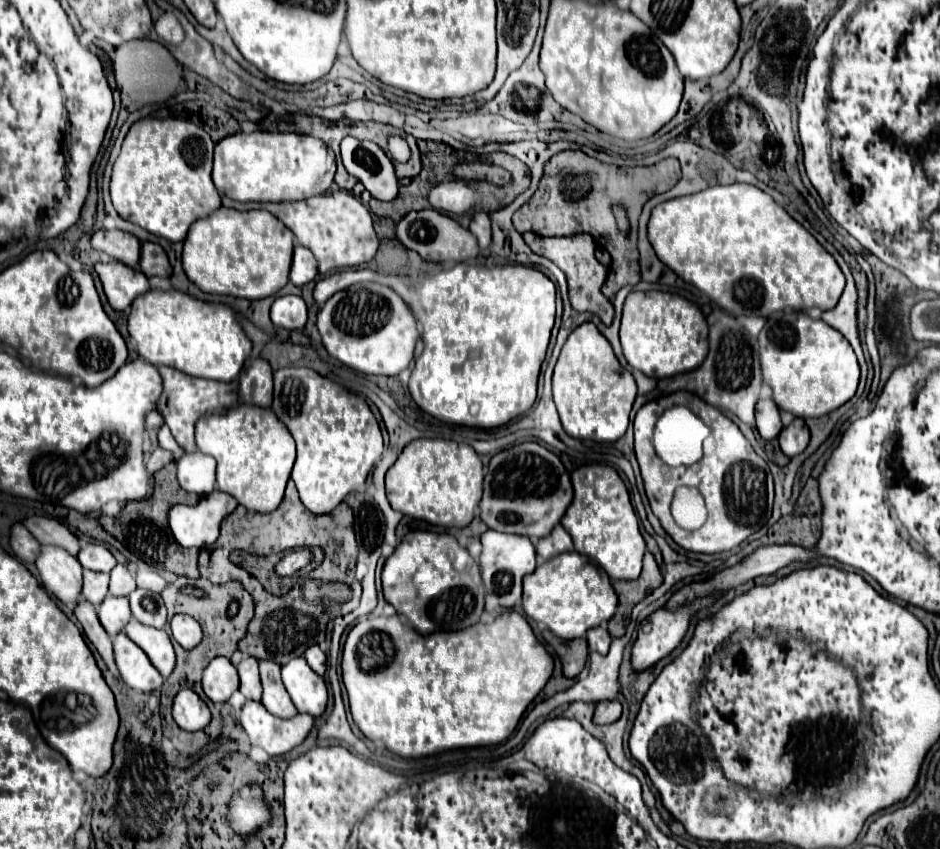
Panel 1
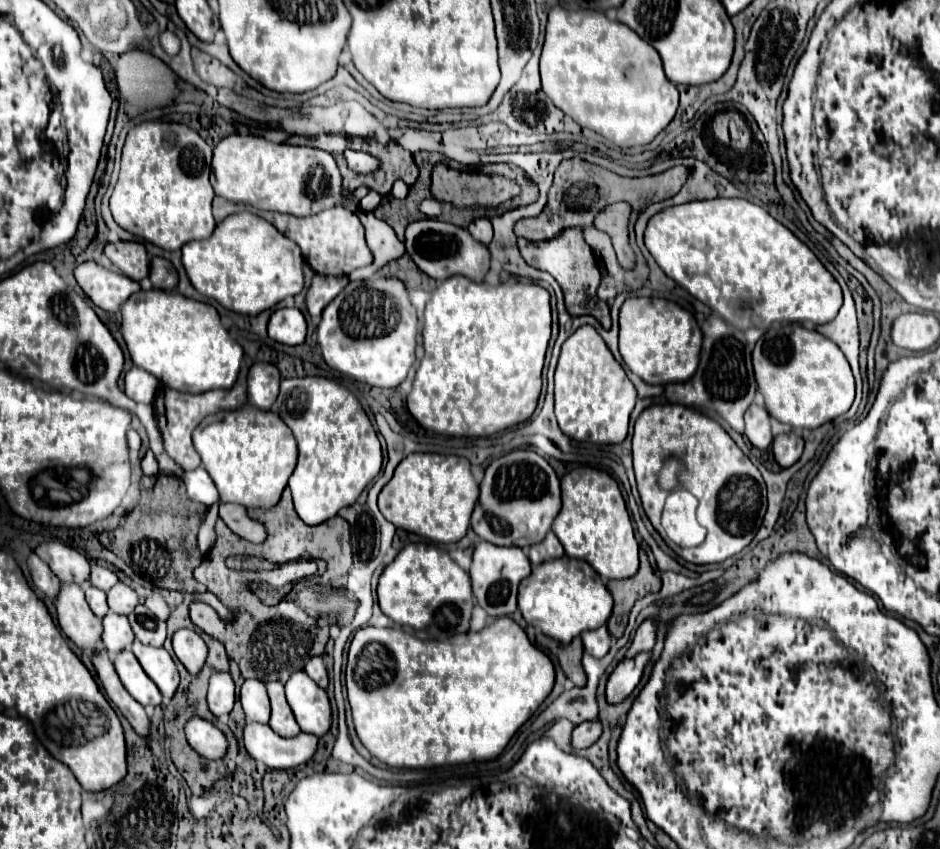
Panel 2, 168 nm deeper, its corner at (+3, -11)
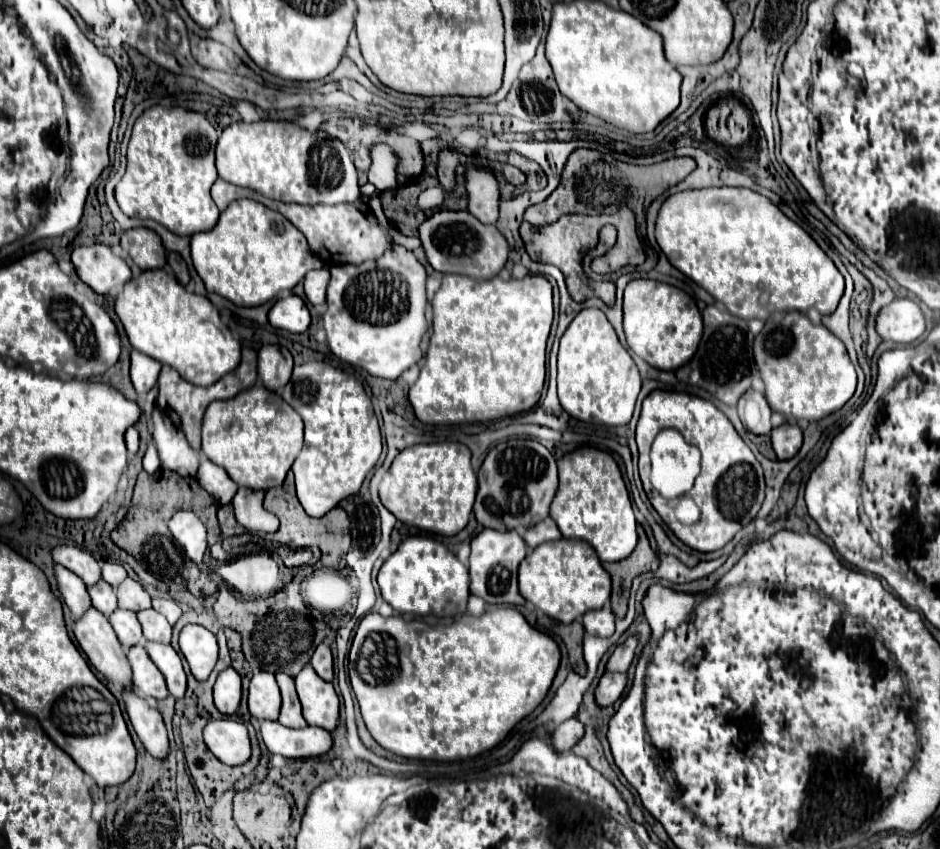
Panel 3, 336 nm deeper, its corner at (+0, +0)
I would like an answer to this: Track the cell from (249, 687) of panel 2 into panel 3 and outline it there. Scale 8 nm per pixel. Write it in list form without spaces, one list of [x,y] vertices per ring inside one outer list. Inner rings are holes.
[[[255,673],[249,685],[249,711],[257,719],[277,721],[281,693],[273,673]]]

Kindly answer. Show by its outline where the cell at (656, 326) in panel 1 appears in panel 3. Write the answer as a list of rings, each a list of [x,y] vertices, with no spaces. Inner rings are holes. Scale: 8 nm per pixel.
[[[633,279],[625,287],[623,313],[629,347],[649,365],[657,369],[677,369],[697,351],[703,333],[703,319],[695,299],[685,291],[651,279]]]

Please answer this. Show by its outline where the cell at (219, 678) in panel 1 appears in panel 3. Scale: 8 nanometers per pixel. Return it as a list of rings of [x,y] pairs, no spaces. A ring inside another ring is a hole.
[[[227,667],[225,671],[219,673],[213,687],[213,697],[215,697],[215,707],[223,715],[237,713],[237,707],[241,703],[241,677],[233,667]]]

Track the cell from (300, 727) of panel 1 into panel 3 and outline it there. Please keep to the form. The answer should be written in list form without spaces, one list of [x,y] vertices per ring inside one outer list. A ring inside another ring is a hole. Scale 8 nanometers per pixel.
[[[261,721],[261,735],[271,753],[287,759],[319,757],[333,747],[331,733],[321,727],[289,729],[277,721]]]

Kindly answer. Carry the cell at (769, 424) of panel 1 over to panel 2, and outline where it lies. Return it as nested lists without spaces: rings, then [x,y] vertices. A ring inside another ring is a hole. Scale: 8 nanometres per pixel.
[[[752,404],[748,410],[746,410],[746,436],[748,440],[760,448],[760,450],[766,450],[770,444],[772,444],[772,424],[770,424],[770,414],[766,412],[766,408],[760,408],[756,404]]]

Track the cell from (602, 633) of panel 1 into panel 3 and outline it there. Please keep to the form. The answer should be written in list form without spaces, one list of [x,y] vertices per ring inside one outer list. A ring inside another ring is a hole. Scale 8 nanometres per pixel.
[[[609,605],[601,609],[591,609],[583,615],[583,627],[589,635],[597,637],[611,637],[615,633],[615,615]]]

